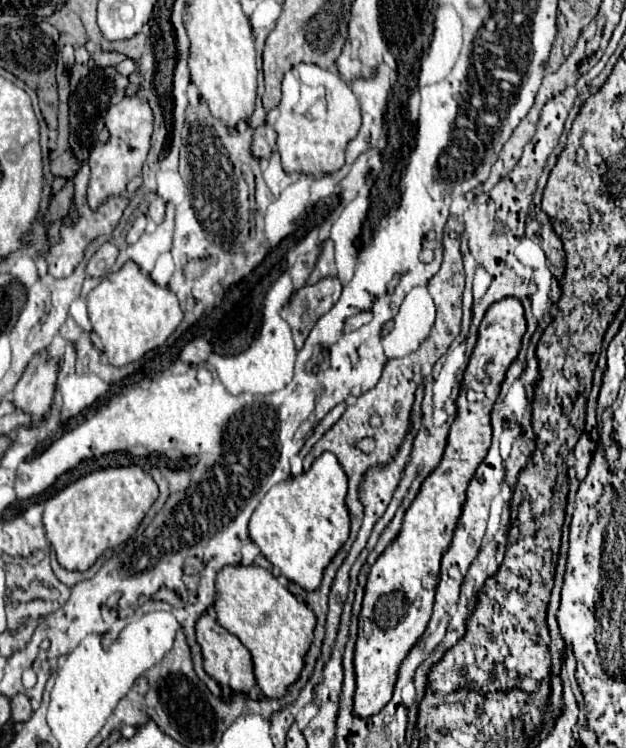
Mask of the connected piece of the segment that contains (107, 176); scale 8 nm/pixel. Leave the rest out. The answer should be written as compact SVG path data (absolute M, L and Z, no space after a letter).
M123 98L119 104L111 106L105 114L105 126L111 132L107 144L97 144L89 156L91 180L89 180L89 206L97 208L107 196L119 194L125 190L127 182L141 172L141 166L149 154L149 138L153 132L153 114L147 102L141 98Z

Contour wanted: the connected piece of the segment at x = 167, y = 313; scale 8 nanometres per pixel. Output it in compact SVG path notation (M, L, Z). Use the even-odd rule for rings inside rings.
M131 260L125 262L121 270L107 274L99 286L89 292L87 306L93 330L103 342L103 354L107 354L113 366L135 362L149 350L165 344L183 320L177 296L169 288L161 288L151 278L143 276L139 266Z

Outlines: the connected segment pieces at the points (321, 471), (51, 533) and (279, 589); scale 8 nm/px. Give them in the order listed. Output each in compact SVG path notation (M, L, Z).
M321 454L309 470L275 484L249 520L249 536L261 554L291 582L317 590L323 570L349 538L349 512L345 506L347 476L335 454Z
M139 465L101 468L63 488L43 504L43 526L57 560L67 570L85 572L105 550L123 544L139 526L159 490Z
M239 564L221 568L215 578L215 590L217 598L213 610L217 622L235 634L249 650L255 682L263 694L267 698L281 698L285 688L299 678L303 656L313 640L315 614L305 604L297 602L269 570L259 566Z

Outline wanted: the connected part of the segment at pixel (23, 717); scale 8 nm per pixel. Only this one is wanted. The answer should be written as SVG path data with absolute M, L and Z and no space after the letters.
M15 694L11 698L11 720L15 722L27 722L31 718L31 702L25 694Z

